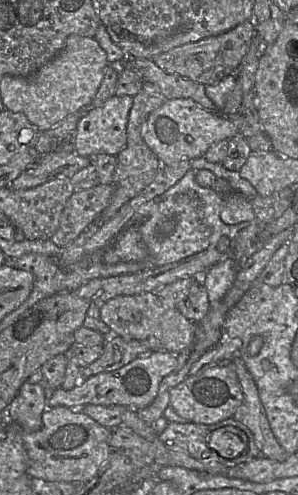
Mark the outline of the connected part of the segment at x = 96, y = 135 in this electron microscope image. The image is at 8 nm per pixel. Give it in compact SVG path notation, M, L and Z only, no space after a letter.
M114 95L101 106L85 114L80 121L73 136L73 144L77 154L94 158L100 154L118 155L127 142L127 125L134 97L129 95Z

